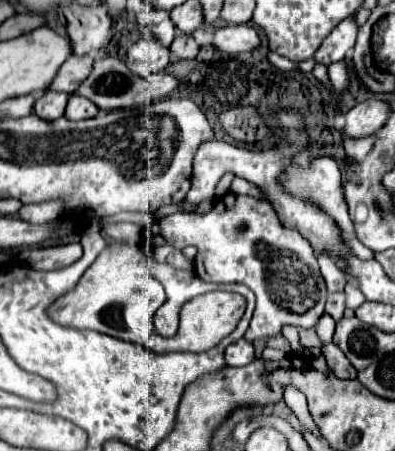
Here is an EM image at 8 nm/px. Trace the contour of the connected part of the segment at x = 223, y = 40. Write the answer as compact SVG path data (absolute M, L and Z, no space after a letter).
M248 24L218 28L212 38L212 46L222 52L228 52L228 54L254 50L258 44L260 44L260 38L258 38L256 30Z

